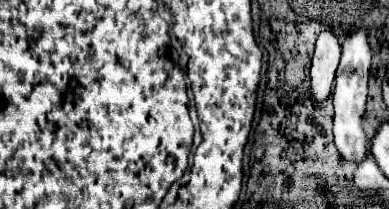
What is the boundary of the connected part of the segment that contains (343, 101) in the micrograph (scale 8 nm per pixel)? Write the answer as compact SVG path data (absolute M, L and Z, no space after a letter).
M356 29L342 43L342 59L334 81L334 143L340 155L348 161L362 163L366 159L366 135L362 129L362 117L368 99L368 71L370 71L372 49L368 45L368 29Z

